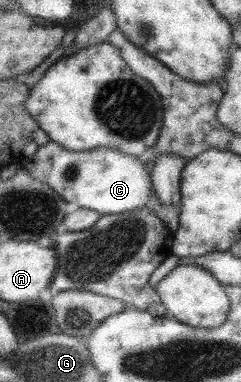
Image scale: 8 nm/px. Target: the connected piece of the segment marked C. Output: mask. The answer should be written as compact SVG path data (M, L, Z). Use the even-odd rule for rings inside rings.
M50 139L38 146L33 164L30 175L53 189L70 206L113 215L123 215L135 208L149 208L169 230L177 230L180 207L160 204L152 189L149 166L139 161L138 157L101 147L71 152Z

